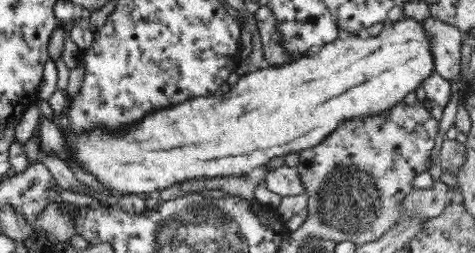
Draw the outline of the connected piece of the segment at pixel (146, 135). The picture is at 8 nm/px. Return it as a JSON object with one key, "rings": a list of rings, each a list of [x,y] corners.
{"rings":[[[398,20],[385,25],[376,36],[357,34],[347,40],[335,39],[287,65],[250,72],[243,75],[227,93],[195,97],[171,108],[153,110],[135,124],[125,124],[127,128],[123,132],[93,126],[87,134],[75,134],[69,128],[59,128],[53,118],[45,118],[38,126],[39,152],[57,155],[69,168],[76,164],[109,190],[131,195],[165,190],[175,183],[203,176],[239,176],[248,174],[253,168],[263,167],[275,156],[317,146],[345,120],[389,110],[402,102],[409,92],[421,89],[421,83],[433,72],[433,55],[421,22]]]}

